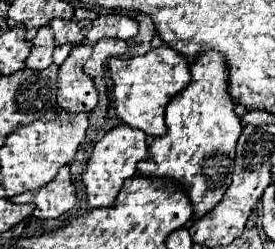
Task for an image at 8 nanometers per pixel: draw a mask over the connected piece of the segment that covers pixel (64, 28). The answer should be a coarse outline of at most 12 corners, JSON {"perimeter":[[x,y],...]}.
{"perimeter":[[53,20],[57,46],[83,42],[81,22]]}

